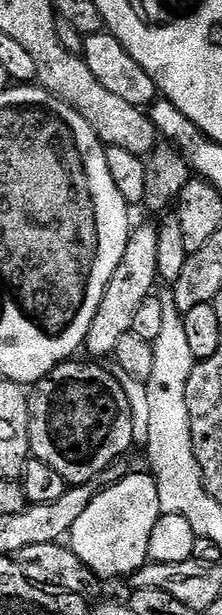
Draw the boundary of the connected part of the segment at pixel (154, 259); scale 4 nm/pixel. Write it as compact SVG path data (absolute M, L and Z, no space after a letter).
M144 224L141 228L131 229L126 242L126 254L122 254L122 262L118 262L118 270L114 270L114 278L106 286L106 294L102 294L102 302L98 306L98 314L94 322L90 322L88 337L84 339L84 348L89 357L111 357L115 353L118 342L132 330L134 314L146 298L153 295L158 284L158 234L153 225Z

